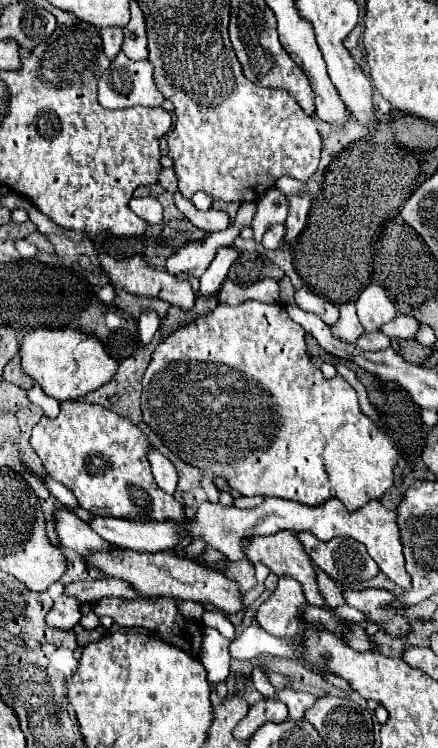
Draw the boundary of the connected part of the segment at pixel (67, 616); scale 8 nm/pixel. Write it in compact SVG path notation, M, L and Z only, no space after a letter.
M59 596L47 614L47 624L67 630L73 628L81 616L81 602L75 596Z

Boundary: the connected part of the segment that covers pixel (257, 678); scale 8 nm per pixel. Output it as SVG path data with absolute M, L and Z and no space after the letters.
M255 668L255 670L251 672L251 682L253 682L253 686L255 686L265 698L273 698L273 696L275 696L275 688L273 688L273 684L269 682L269 678L267 678L267 674L265 674L263 668Z

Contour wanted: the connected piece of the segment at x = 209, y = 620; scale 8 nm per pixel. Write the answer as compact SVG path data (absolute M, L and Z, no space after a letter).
M213 610L213 612L205 612L202 616L202 622L209 627L219 630L229 640L234 640L235 627L229 618L225 614L221 614L220 611Z

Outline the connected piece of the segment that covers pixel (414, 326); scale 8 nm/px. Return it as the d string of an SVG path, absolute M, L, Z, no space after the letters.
M399 314L395 320L387 322L381 326L381 332L389 338L407 338L407 340L415 340L417 332L419 332L419 320L409 316L409 314Z

